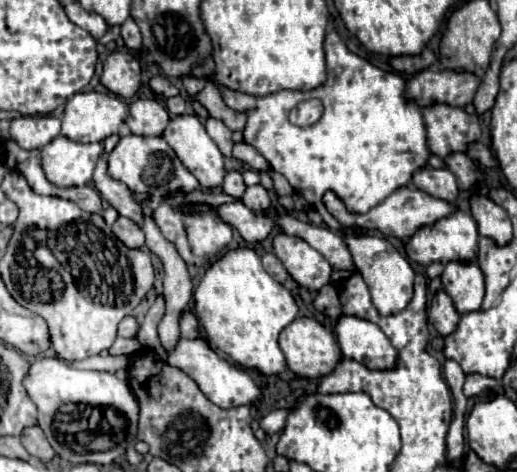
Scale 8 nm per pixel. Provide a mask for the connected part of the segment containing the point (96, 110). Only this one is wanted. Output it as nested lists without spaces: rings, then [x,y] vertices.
[[[81,92],[71,96],[65,106],[61,134],[75,140],[75,142],[103,142],[105,138],[119,134],[121,124],[127,120],[127,104],[115,94],[101,94],[101,92]]]

